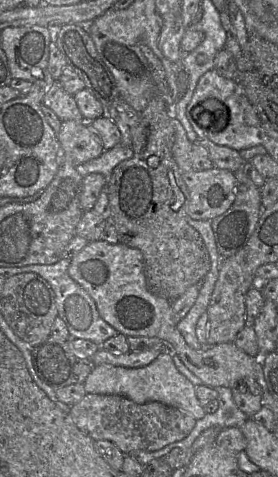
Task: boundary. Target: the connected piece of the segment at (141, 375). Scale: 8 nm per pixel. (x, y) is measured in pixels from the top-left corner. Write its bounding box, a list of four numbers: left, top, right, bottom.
[84,352,206,420]

